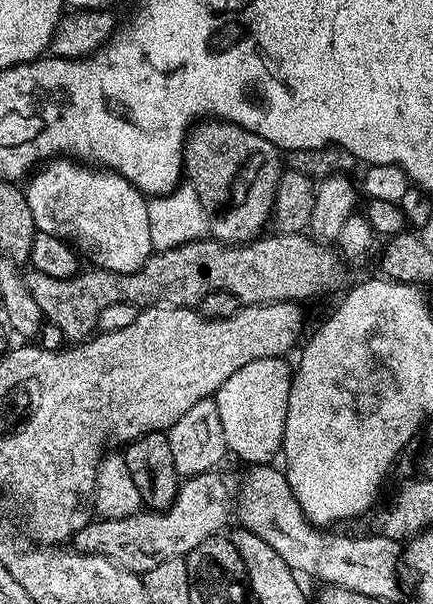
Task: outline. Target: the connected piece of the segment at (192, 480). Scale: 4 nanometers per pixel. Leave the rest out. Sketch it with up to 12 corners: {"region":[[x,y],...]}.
{"region":[[186,477],[168,508],[93,518],[77,552],[136,574],[224,531],[233,484]]}

